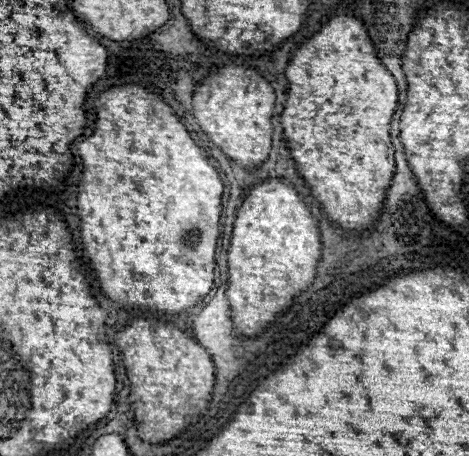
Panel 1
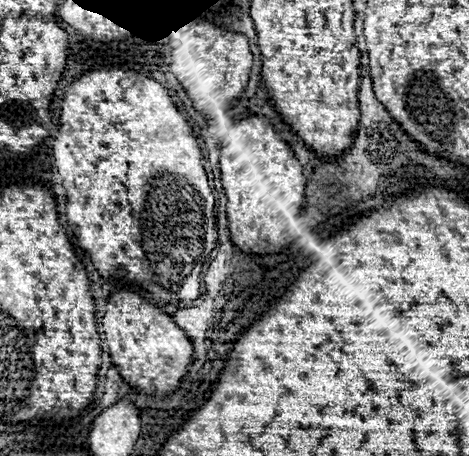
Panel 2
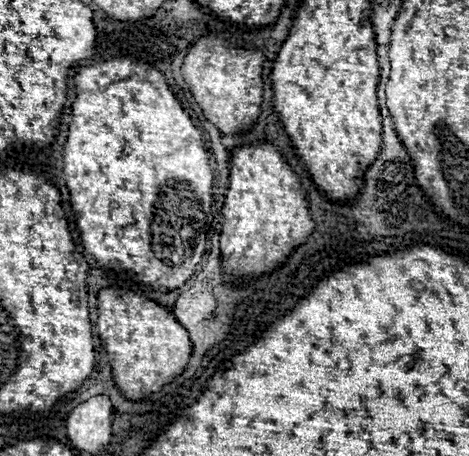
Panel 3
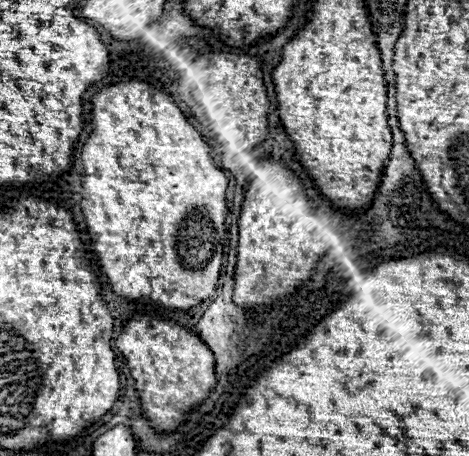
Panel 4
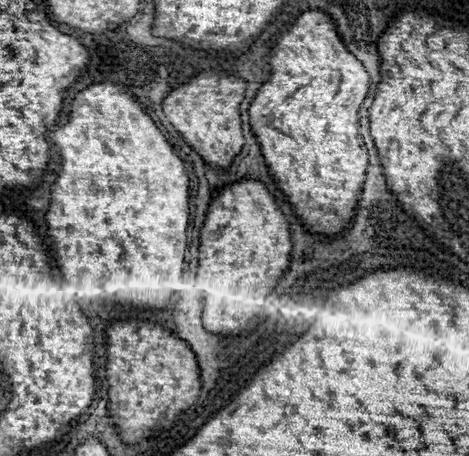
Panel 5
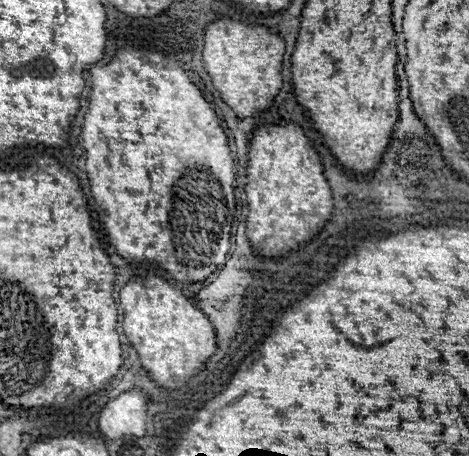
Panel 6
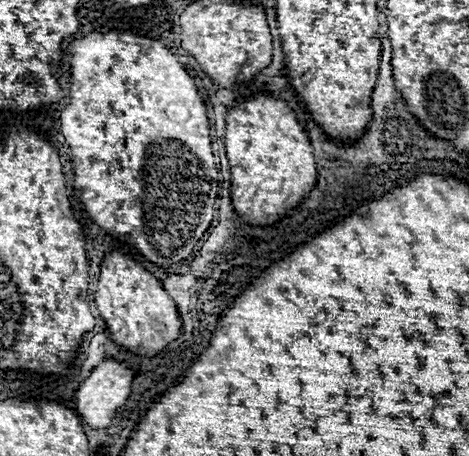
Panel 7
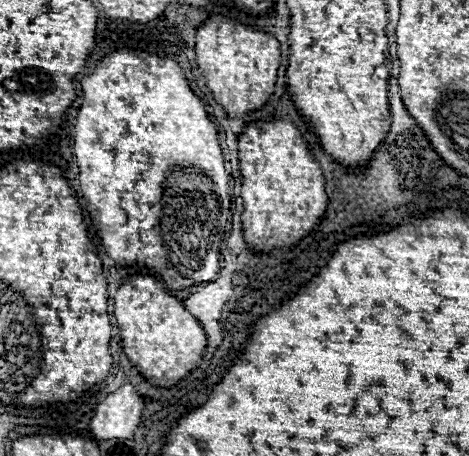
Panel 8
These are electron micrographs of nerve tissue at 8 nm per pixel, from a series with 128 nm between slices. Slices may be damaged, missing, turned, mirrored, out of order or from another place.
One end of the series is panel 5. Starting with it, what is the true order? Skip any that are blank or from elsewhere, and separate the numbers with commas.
5, 1, 4, 3, 6, 8, 2, 7

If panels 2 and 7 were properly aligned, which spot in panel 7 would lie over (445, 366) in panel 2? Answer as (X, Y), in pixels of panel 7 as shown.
(442, 372)

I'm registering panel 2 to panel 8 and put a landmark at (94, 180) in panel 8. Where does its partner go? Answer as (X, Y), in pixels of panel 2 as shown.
(78, 206)

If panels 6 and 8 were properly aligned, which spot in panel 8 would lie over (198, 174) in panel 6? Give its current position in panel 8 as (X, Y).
(190, 184)

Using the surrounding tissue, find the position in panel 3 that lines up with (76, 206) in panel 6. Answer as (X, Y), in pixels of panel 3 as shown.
(54, 201)

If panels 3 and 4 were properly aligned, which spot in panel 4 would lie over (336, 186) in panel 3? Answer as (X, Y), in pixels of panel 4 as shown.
(346, 183)

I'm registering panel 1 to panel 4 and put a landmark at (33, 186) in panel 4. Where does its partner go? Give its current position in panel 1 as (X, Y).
(30, 182)

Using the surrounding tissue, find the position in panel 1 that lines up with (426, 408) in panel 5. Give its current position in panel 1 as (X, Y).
(443, 421)

